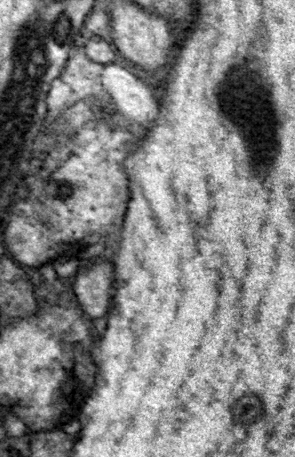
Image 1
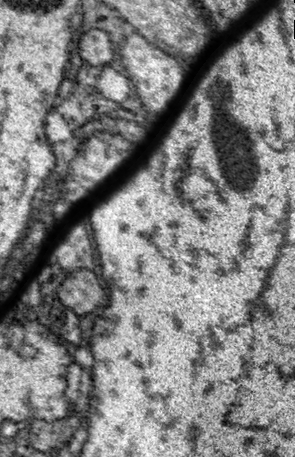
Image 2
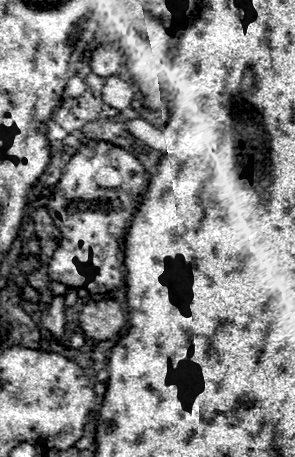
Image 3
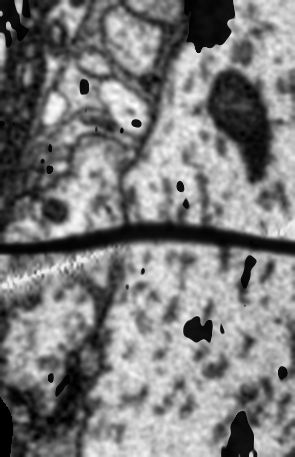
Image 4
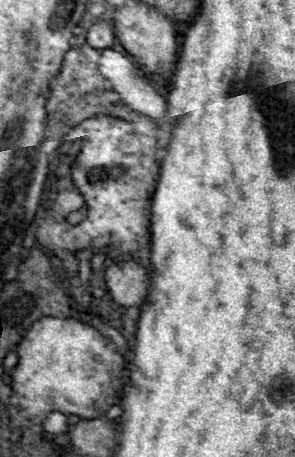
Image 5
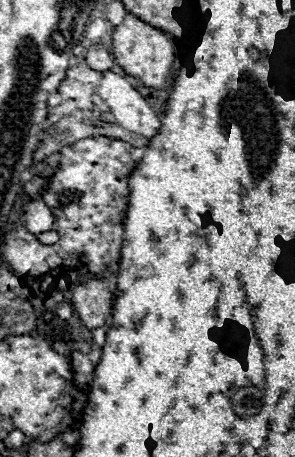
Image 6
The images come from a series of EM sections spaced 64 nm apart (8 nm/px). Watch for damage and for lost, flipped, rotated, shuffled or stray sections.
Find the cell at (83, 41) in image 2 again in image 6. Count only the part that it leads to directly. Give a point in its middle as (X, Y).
(97, 58)

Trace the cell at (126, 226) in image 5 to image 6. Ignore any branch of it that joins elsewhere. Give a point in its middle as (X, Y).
(88, 199)

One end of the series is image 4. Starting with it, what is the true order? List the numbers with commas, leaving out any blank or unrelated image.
4, 1, 6, 5, 3, 2

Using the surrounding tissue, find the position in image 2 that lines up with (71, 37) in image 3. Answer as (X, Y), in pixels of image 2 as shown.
(59, 26)

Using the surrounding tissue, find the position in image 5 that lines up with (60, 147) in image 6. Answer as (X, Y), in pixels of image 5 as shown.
(64, 128)

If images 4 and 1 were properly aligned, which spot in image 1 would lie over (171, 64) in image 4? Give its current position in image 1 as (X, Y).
(176, 52)

